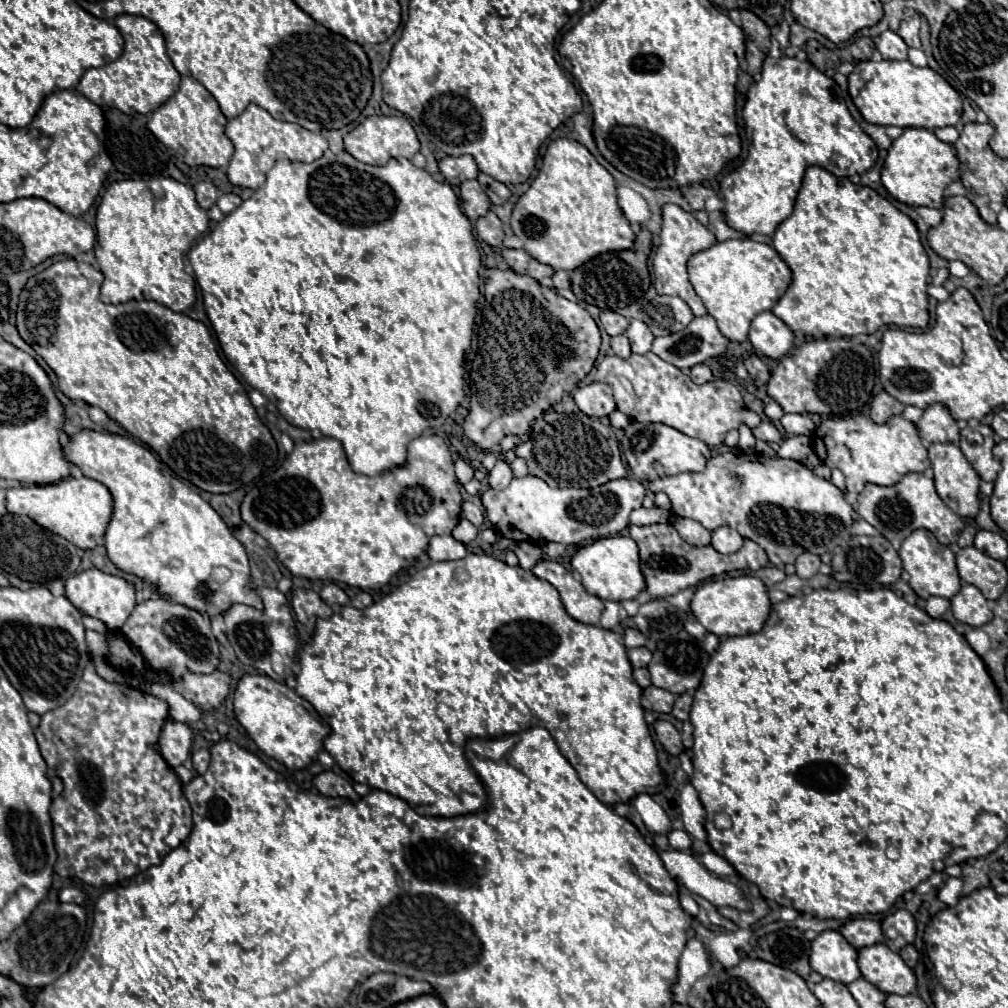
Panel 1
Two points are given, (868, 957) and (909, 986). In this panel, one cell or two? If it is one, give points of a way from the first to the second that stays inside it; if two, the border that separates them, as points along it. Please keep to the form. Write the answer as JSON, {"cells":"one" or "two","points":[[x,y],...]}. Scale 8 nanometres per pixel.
{"cells":"one","points":[[874,952],[896,959],[909,982]]}

